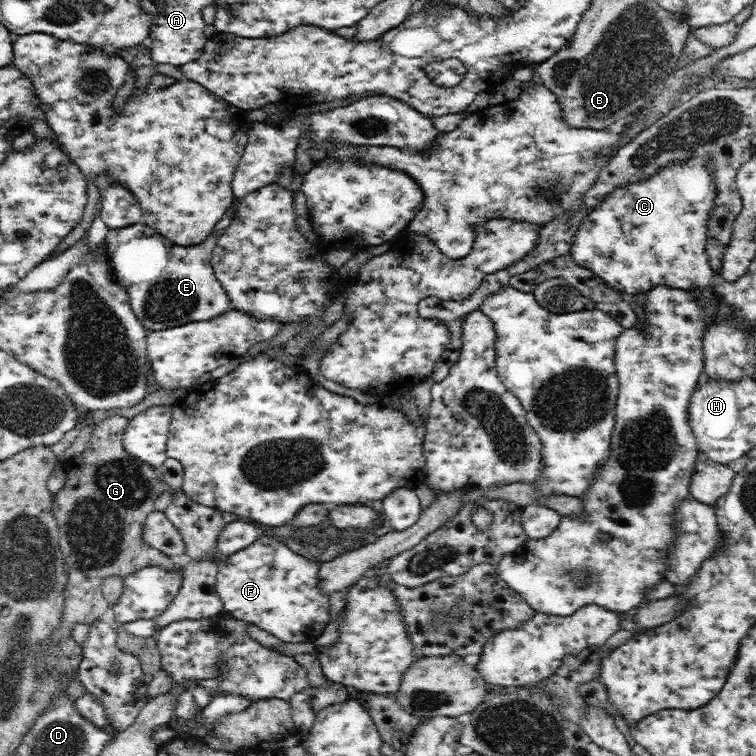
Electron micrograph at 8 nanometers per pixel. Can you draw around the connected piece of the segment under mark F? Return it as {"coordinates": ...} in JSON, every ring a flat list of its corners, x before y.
{"coordinates":[[262,534,254,544,218,563,216,590,223,611,262,628,283,642,312,642,330,623,330,602,320,587,319,563,292,552,278,538]]}

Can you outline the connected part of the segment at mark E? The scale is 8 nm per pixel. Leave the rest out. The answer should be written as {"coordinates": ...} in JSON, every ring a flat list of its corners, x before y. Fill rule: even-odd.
{"coordinates":[[235,203,226,210,206,240,186,247,159,238,156,231,152,232,153,242,128,246,128,228,108,229,104,243,113,276,116,283,126,289,131,309,148,332,212,319,230,309,228,295,215,277,211,258,218,237,228,228,234,215]]}

